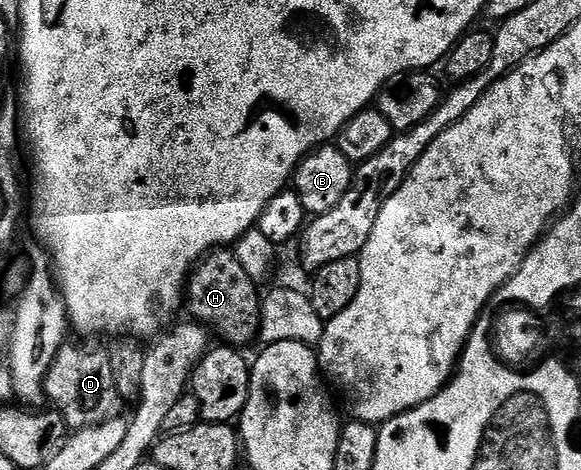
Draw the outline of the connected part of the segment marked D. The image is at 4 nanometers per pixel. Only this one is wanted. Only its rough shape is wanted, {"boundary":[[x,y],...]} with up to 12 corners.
{"boundary":[[65,343],[46,400],[68,430],[120,416],[104,350]]}

